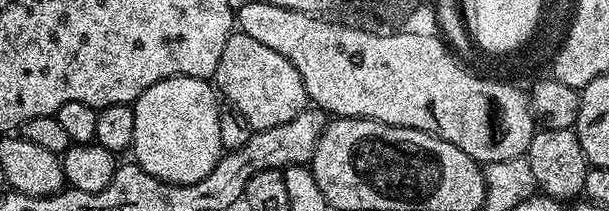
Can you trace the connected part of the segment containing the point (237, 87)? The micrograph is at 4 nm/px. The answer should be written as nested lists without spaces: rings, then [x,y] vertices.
[[[240,32],[231,35],[223,48],[223,56],[219,56],[215,86],[220,97],[239,111],[254,131],[275,128],[275,124],[287,124],[287,120],[299,116],[299,112],[310,105],[303,80],[299,80],[295,67],[285,57],[279,56],[279,52]]]

